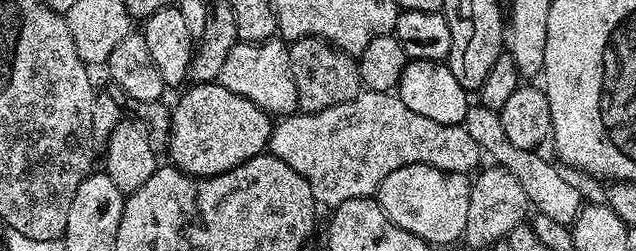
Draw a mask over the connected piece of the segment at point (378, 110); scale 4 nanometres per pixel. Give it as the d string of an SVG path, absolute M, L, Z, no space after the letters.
M366 89L360 90L359 95L353 97L353 101L345 101L345 105L333 105L312 115L296 113L282 116L271 128L269 151L281 161L285 161L289 169L297 169L297 173L301 173L301 177L309 181L316 204L323 206L324 203L327 209L339 207L350 199L374 196L381 181L385 181L389 173L405 165L424 163L467 175L480 166L479 159L481 160L477 141L469 137L466 126L441 125L437 121L429 121L429 117L413 113L413 109L409 109L409 105L405 105L405 101L401 101L398 94Z

